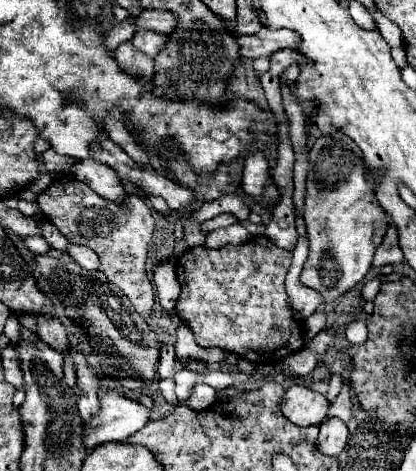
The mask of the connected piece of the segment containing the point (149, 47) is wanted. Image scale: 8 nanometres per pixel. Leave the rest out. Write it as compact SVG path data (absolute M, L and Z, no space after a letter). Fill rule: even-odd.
M137 31L131 41L133 45L137 45L137 49L147 53L149 57L157 57L157 53L165 49L165 41L169 41L169 35L153 33L153 31Z

